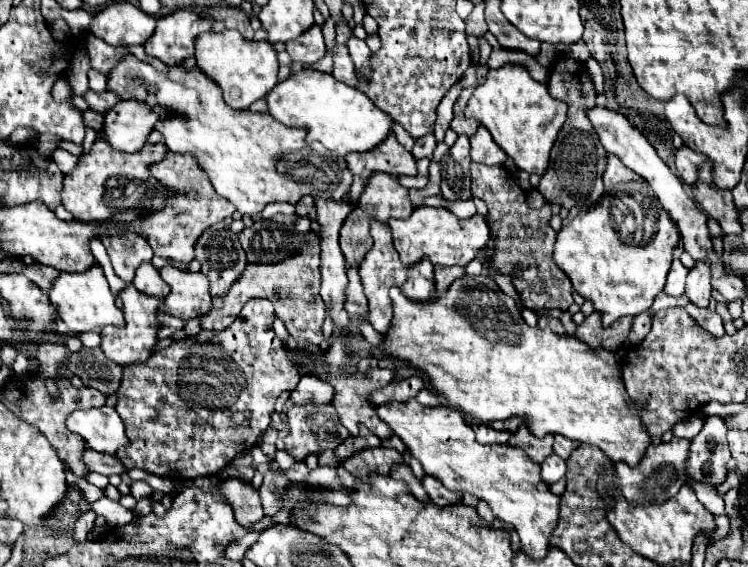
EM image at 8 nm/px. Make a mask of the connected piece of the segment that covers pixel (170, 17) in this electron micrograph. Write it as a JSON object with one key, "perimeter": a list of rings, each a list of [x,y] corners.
{"perimeter":[[[175,10],[157,18],[157,30],[145,42],[145,52],[165,64],[183,62],[195,52],[195,38],[211,30],[213,19],[193,10]]]}

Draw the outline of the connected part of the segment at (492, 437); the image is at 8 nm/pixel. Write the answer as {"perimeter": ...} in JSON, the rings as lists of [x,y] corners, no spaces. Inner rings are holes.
{"perimeter":[[[471,424],[471,426],[481,444],[505,444],[511,438],[511,432],[507,432],[507,430],[497,432],[489,424]]]}

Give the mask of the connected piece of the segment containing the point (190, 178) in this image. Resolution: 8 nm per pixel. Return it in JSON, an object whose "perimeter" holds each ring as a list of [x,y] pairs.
{"perimeter":[[[169,152],[161,162],[151,166],[151,176],[163,182],[169,190],[173,190],[175,196],[167,200],[167,206],[163,210],[155,212],[149,218],[137,220],[137,224],[129,224],[129,228],[149,240],[155,252],[171,252],[169,258],[177,262],[191,262],[197,236],[201,236],[205,228],[221,222],[225,216],[231,216],[235,208],[229,200],[213,192],[209,178],[201,172],[199,164],[191,156],[175,156],[173,152]]]}

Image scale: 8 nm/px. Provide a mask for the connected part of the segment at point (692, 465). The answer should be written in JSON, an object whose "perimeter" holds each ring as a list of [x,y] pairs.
{"perimeter":[[[707,416],[701,432],[691,440],[691,454],[687,460],[689,476],[711,486],[721,484],[727,476],[725,464],[729,458],[725,420],[721,416]]]}

